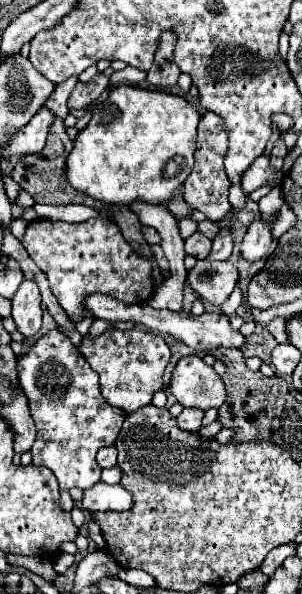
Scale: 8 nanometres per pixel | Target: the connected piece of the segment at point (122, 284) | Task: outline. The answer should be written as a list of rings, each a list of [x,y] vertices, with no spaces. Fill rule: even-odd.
[[[45,218],[29,222],[21,244],[47,276],[51,292],[73,322],[91,318],[91,312],[83,310],[83,298],[87,298],[87,294],[107,294],[125,304],[141,304],[152,295],[151,262],[137,254],[127,242],[115,242],[115,236],[121,236],[119,232],[119,226],[105,218],[91,218],[79,224]]]

